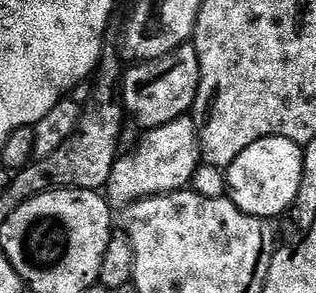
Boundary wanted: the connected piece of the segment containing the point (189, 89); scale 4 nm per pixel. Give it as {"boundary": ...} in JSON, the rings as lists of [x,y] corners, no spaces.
{"boundary":[[[183,44],[177,46],[175,50],[168,50],[161,58],[154,58],[150,62],[140,62],[131,65],[125,71],[124,81],[120,86],[120,98],[122,94],[122,102],[125,113],[130,113],[136,121],[142,125],[143,131],[151,130],[157,126],[168,124],[177,118],[185,118],[191,113],[194,97],[198,91],[198,53],[194,51],[193,45]]]}

